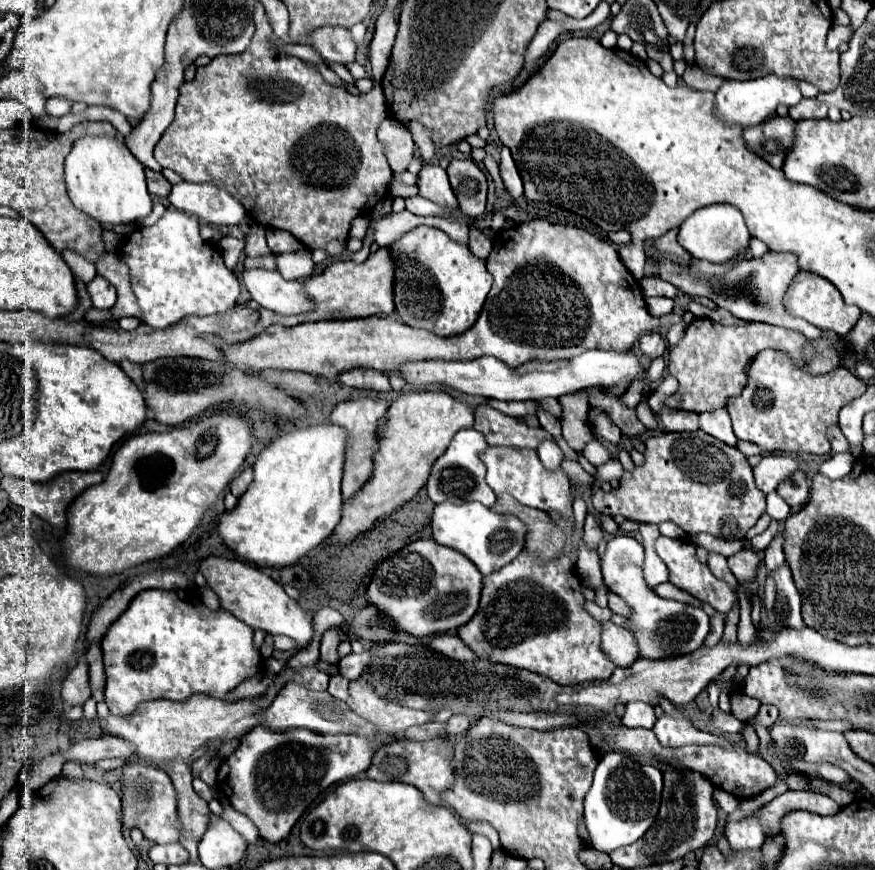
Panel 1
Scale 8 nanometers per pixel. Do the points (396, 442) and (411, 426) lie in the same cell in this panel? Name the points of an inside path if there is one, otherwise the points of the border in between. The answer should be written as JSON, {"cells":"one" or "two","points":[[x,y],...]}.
{"cells":"one","points":[[401,433]]}

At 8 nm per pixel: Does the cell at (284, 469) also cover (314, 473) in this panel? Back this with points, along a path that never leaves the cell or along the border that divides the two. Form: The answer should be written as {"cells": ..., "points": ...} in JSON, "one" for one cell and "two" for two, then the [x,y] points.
{"cells":"one","points":[[300,481]]}

